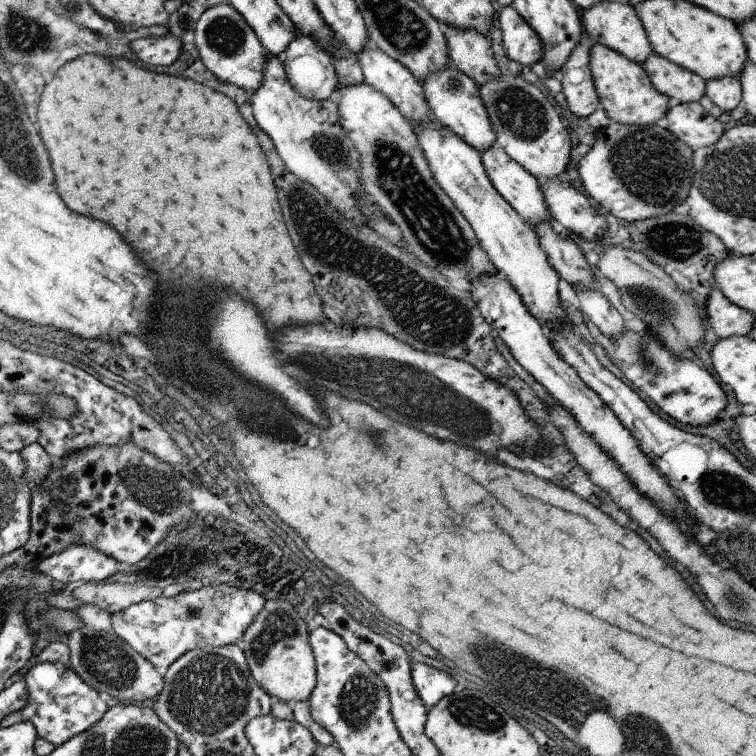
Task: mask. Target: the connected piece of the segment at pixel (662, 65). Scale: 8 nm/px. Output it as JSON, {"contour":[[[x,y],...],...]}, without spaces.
{"contour":[[[654,52],[641,65],[654,88],[669,98],[678,98],[681,103],[692,103],[698,102],[705,95],[706,82],[702,76]]]}

